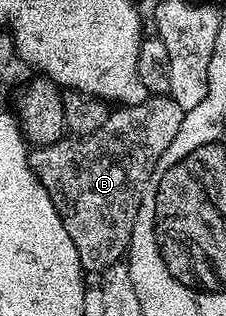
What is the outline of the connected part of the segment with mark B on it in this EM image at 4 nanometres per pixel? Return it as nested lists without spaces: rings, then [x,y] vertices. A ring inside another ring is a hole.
[[[169,94],[149,95],[138,105],[117,106],[94,133],[29,150],[30,169],[54,201],[85,272],[102,273],[125,258],[146,185],[170,141],[178,137],[184,112]]]

